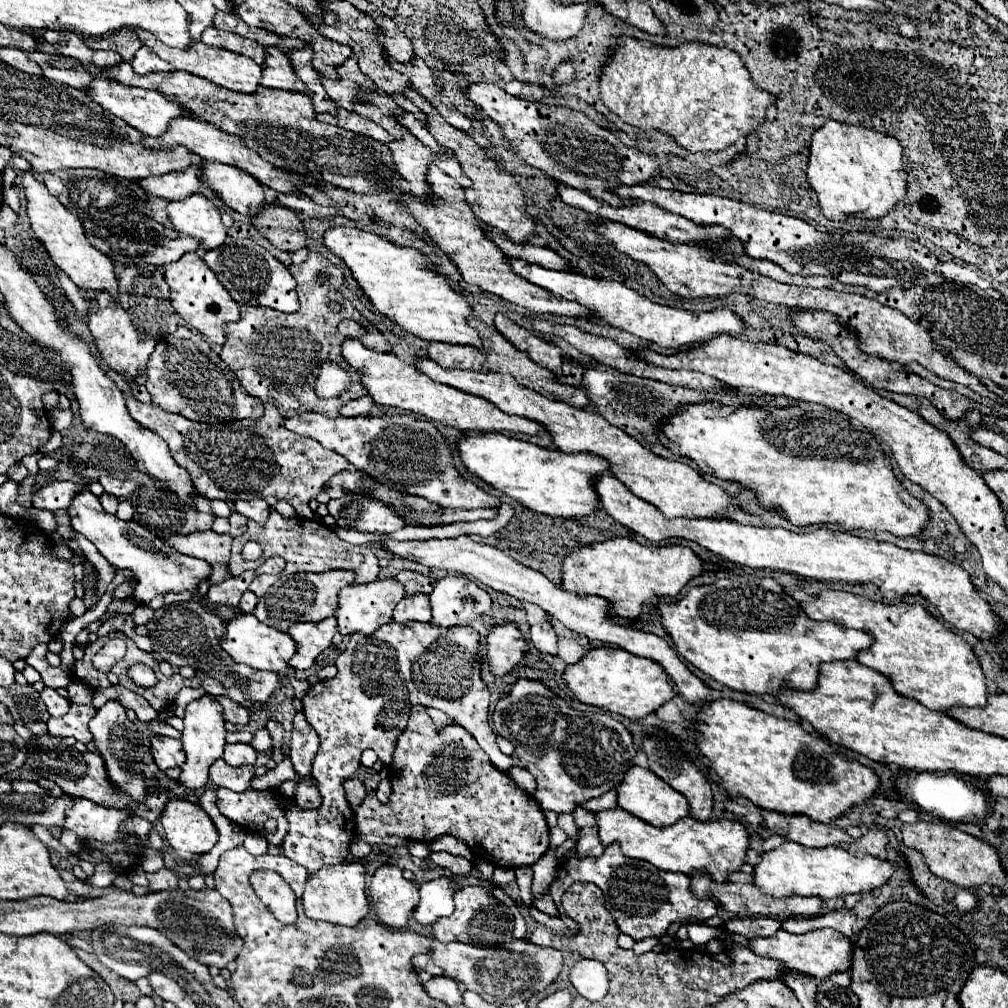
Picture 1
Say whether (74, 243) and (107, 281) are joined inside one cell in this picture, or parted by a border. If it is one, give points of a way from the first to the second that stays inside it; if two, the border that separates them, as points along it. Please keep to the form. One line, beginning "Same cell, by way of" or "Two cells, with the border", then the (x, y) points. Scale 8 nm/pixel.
Same cell, by way of (89, 266)

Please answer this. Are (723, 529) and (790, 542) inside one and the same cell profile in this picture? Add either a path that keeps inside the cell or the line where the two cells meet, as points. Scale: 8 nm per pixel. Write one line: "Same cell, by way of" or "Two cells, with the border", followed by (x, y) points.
Same cell, by way of (757, 542)

